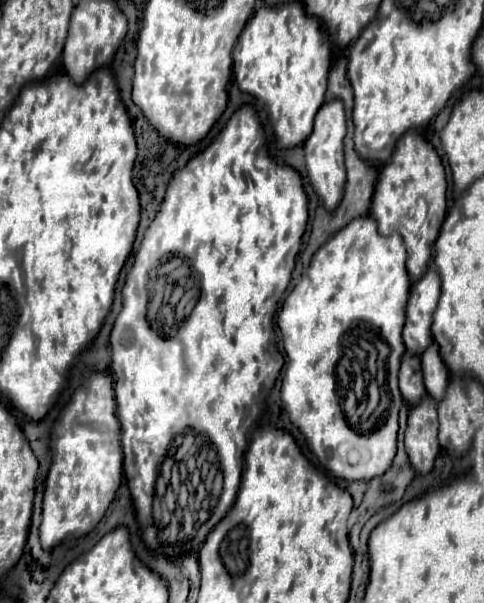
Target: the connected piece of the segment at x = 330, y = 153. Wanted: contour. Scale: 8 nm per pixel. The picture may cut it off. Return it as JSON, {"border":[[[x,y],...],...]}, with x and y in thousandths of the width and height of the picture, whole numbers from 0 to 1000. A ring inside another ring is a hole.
{"border":[[[692,163],[684,169],[671,169],[663,176],[663,182],[651,192],[651,206],[647,206],[647,219],[643,226],[630,232],[630,269],[634,269],[634,282],[638,282],[638,295],[643,305],[651,312],[651,318],[659,322],[659,328],[667,332],[671,345],[688,348],[705,328],[709,328],[709,312],[713,312],[713,272],[709,272],[709,229],[717,222],[717,209],[713,209],[713,176],[709,166]]]}

